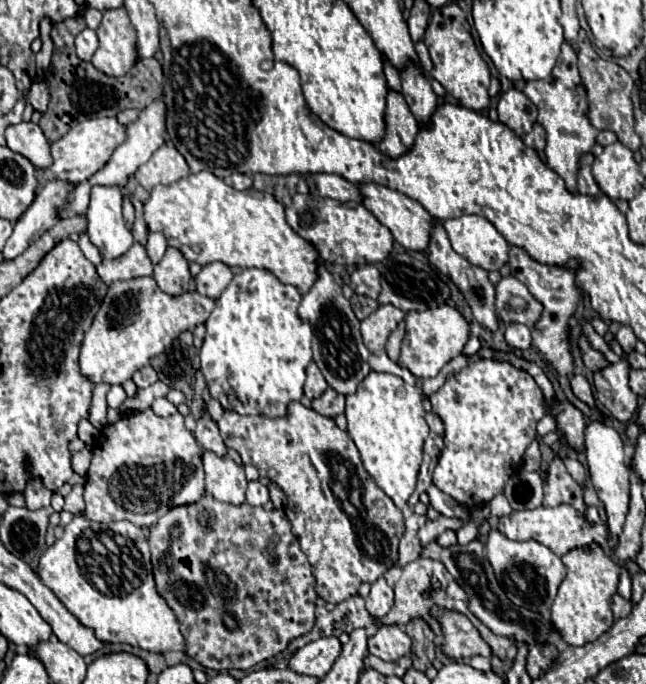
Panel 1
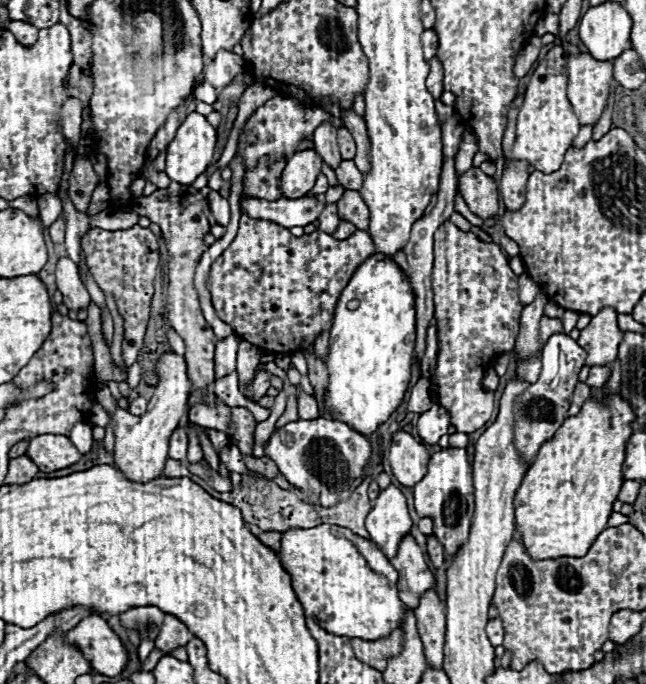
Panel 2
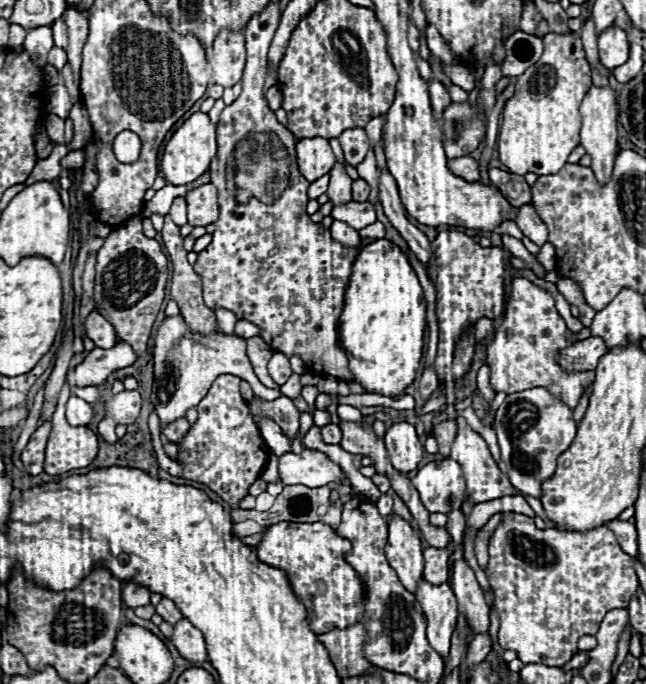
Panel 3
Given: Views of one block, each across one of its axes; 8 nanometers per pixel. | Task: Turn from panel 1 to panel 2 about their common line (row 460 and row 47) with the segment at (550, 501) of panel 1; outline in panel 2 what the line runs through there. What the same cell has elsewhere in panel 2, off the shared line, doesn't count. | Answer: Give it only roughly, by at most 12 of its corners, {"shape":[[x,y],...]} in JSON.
{"shape":[[566,52],[540,60],[510,158],[560,168],[580,122],[566,98]]}

